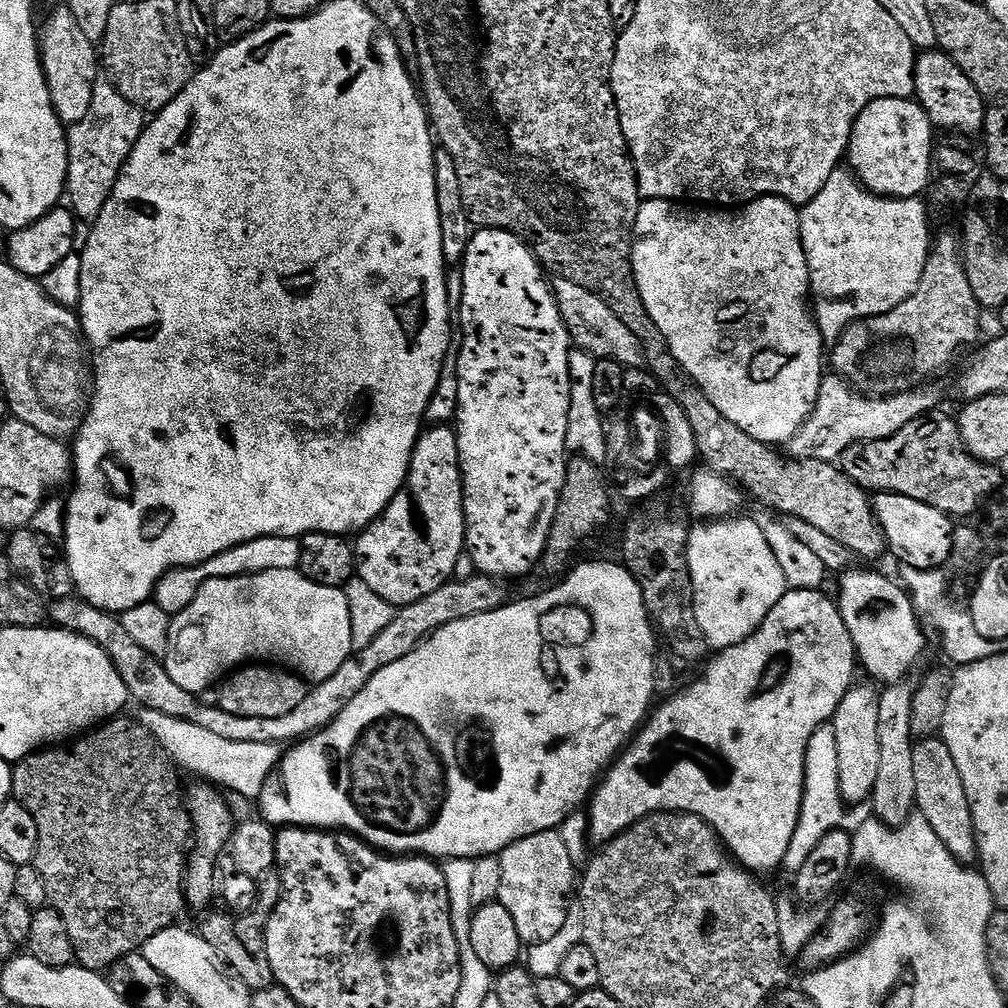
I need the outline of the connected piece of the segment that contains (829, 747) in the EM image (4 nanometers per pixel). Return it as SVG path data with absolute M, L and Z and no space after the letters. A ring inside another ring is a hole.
M831 723L823 724L814 730L814 738L810 738L810 746L806 750L806 778L804 779L804 797L802 810L798 818L798 826L794 830L794 838L790 842L790 850L786 850L783 871L795 874L802 870L806 858L810 858L814 846L826 838L835 828L855 834L873 819L871 803L849 805L844 803L838 786L838 737L835 736Z

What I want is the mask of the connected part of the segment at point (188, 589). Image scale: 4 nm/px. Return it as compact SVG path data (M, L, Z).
M295 536L254 538L254 542L242 542L206 562L196 564L193 568L177 568L176 571L168 573L155 590L154 602L162 606L162 610L166 610L169 616L174 617L182 610L186 610L190 602L194 602L194 594L198 594L203 584L214 578L249 576L250 574L262 574L266 570L297 570L300 567L301 558L300 540Z

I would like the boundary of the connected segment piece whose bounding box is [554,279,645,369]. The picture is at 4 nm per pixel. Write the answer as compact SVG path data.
M562 279L555 281L554 291L566 322L568 339L577 349L588 352L596 360L617 360L625 369L645 367L644 351L638 338L634 338L630 326L626 326L626 322L622 322L622 318L618 318L602 298L598 298L598 294L586 290L586 286L578 286L578 282Z

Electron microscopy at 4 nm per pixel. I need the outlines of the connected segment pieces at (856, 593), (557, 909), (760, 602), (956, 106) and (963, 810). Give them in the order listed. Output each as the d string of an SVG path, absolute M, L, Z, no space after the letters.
M849 570L839 577L840 596L838 607L842 618L846 622L846 630L854 638L854 646L859 663L873 676L873 681L881 680L881 685L899 684L904 676L920 660L924 652L924 632L920 629L921 617L916 615L916 608L912 604L912 597L899 583L887 580L880 572L856 572Z
M559 831L534 834L530 838L522 838L501 852L502 890L498 903L510 910L510 918L514 918L514 926L518 926L518 934L525 945L546 942L566 926L566 918L574 904L574 889L578 884L577 861L566 850L566 842L562 842Z
M729 518L700 522L688 533L688 569L694 586L694 614L709 649L738 646L755 634L789 591L778 559L770 550L763 527L752 520Z
M924 50L916 58L916 95L921 108L930 118L933 129L945 133L960 132L975 137L984 131L986 97L962 74L955 62L939 50Z
M920 738L914 746L914 794L915 811L919 819L942 838L942 846L954 854L954 858L965 866L977 863L976 831L974 818L970 814L970 802L966 798L966 786L962 786L962 774L954 766L954 757L950 755L950 746L939 738Z

